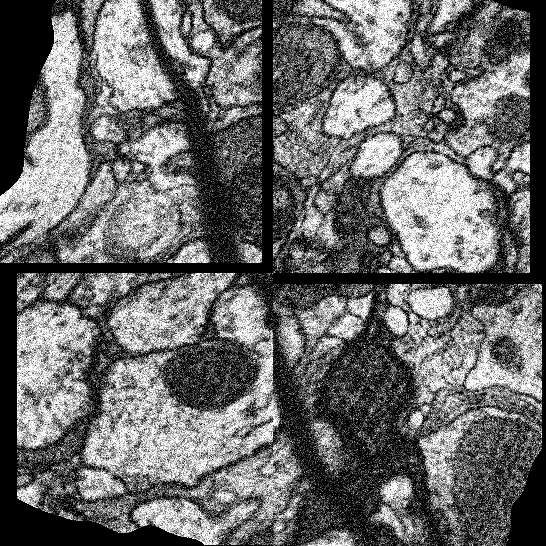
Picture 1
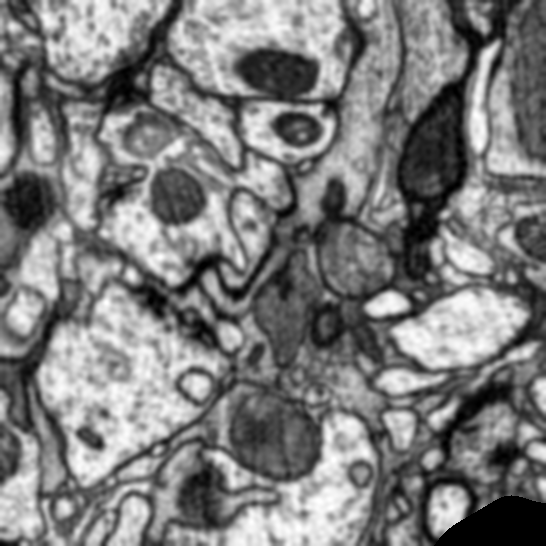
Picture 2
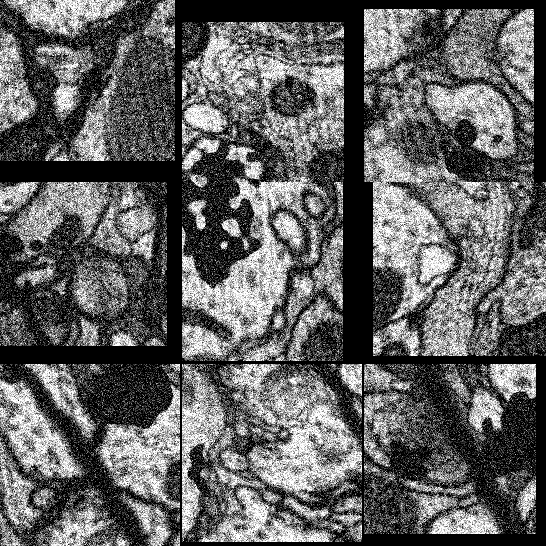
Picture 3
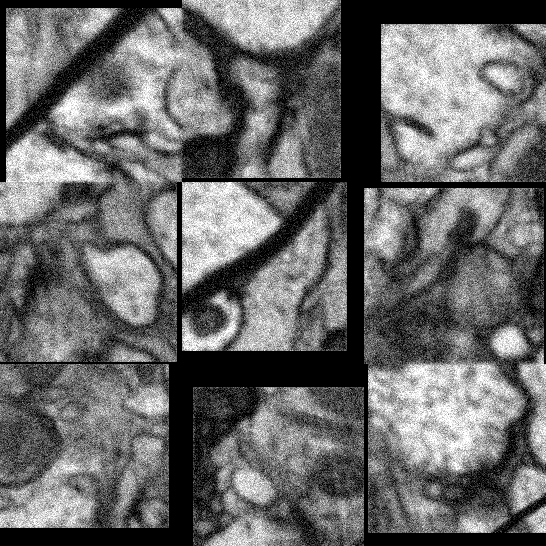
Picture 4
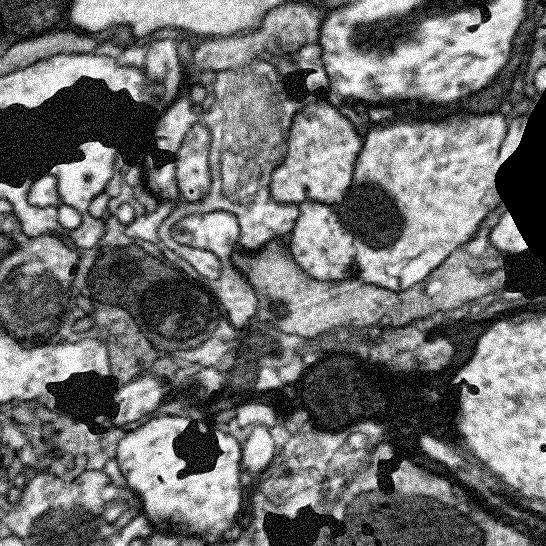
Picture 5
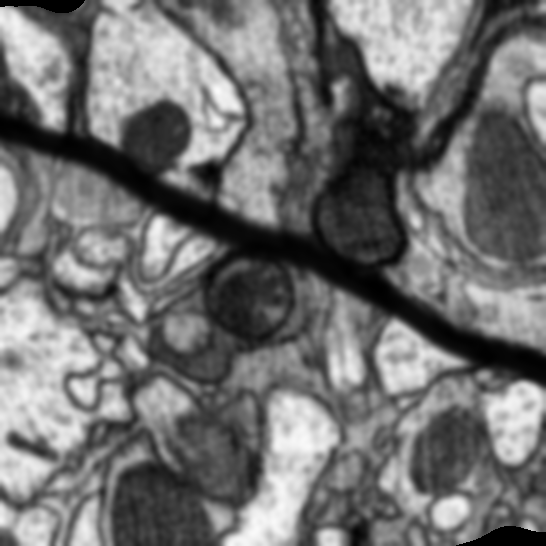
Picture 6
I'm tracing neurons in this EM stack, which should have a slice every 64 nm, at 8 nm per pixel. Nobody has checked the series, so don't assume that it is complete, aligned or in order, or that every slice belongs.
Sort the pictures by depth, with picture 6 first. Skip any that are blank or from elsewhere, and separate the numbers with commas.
6, 5, 1, 3, 4, 2

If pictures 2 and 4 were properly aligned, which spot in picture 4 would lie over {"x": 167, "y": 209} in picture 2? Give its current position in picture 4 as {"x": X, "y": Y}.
{"x": 91, "y": 94}

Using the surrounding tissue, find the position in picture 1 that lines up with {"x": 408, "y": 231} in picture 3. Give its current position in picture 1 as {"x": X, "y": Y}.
{"x": 210, "y": 444}

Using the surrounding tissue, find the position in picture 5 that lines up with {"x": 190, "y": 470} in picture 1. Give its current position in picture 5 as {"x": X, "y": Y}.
{"x": 462, "y": 235}

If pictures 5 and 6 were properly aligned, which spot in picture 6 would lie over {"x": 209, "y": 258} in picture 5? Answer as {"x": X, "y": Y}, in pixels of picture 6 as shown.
{"x": 188, "y": 249}

